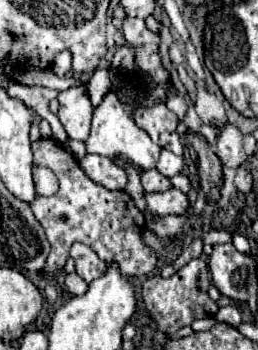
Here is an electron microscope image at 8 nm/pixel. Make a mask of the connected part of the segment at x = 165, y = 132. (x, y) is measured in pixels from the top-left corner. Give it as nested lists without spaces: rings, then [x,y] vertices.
[[[158,104],[158,106],[152,106],[152,108],[138,108],[136,110],[136,124],[146,130],[150,134],[150,138],[170,150],[170,152],[176,152],[176,154],[182,154],[184,146],[180,142],[180,136],[176,132],[176,126],[178,126],[178,116],[168,110],[164,104]]]

